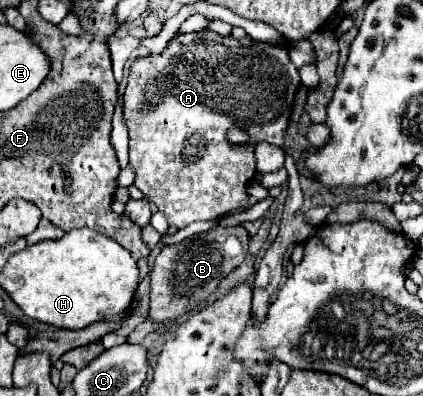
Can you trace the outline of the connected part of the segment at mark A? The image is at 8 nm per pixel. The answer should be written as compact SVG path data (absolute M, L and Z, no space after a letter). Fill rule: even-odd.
M199 31L199 33L181 33L177 37L173 37L169 41L169 45L165 47L165 51L161 53L151 53L145 57L135 59L131 71L129 71L129 83L125 89L125 103L123 103L123 119L125 125L129 129L129 167L135 171L135 187L147 197L151 199L159 211L163 211L167 215L169 225L181 229L187 227L195 221L209 221L215 219L231 209L243 207L247 203L247 191L245 187L249 185L249 181L255 175L255 145L259 141L267 141L267 143L275 143L275 145L283 145L283 133L287 129L287 121L289 121L289 113L291 113L291 103L295 97L295 89L301 83L299 79L299 71L297 67L289 61L287 55L287 47L283 45L269 45L269 43L257 43L251 37L245 39L235 39L235 37L221 37L215 35L213 31ZM231 125L243 127L247 131L249 141L245 145L233 145L227 141L227 131L231 129Z

